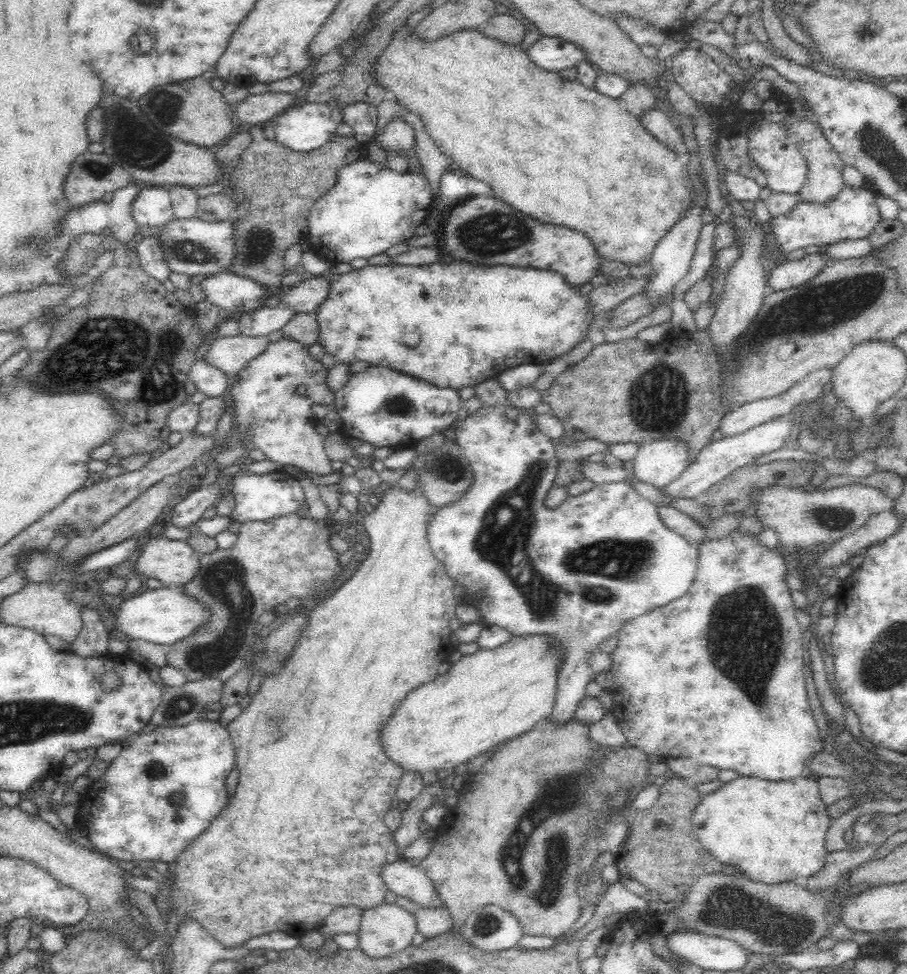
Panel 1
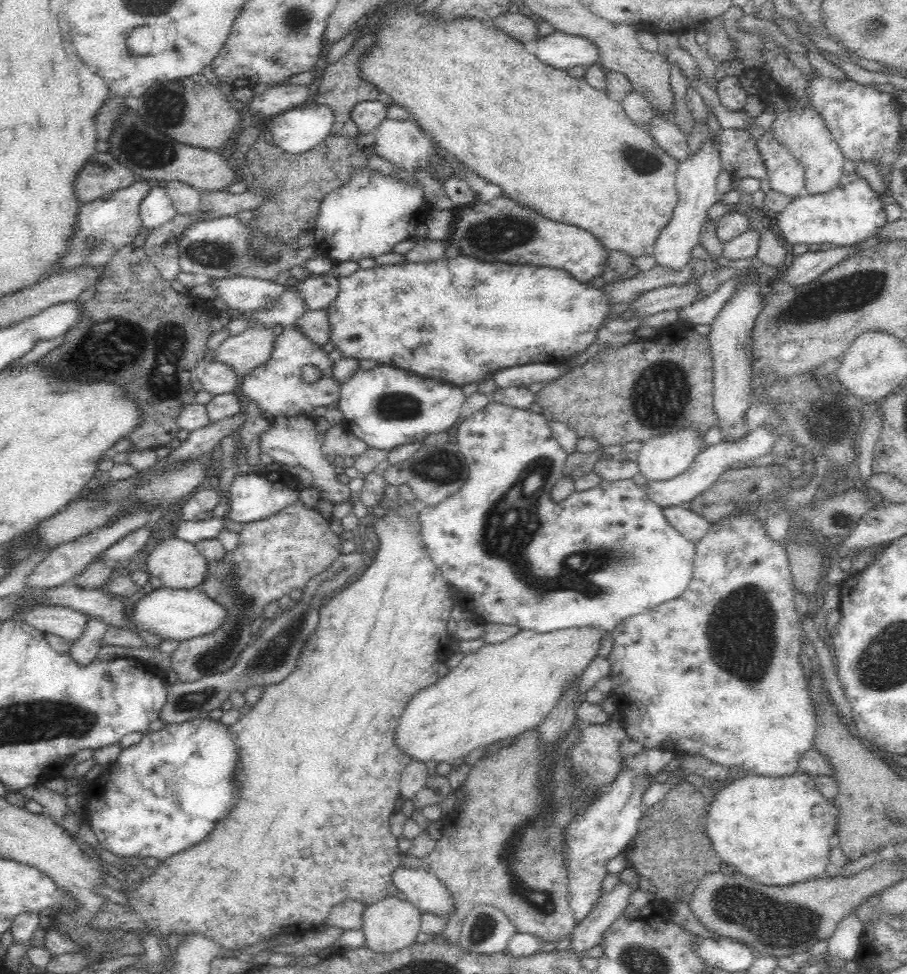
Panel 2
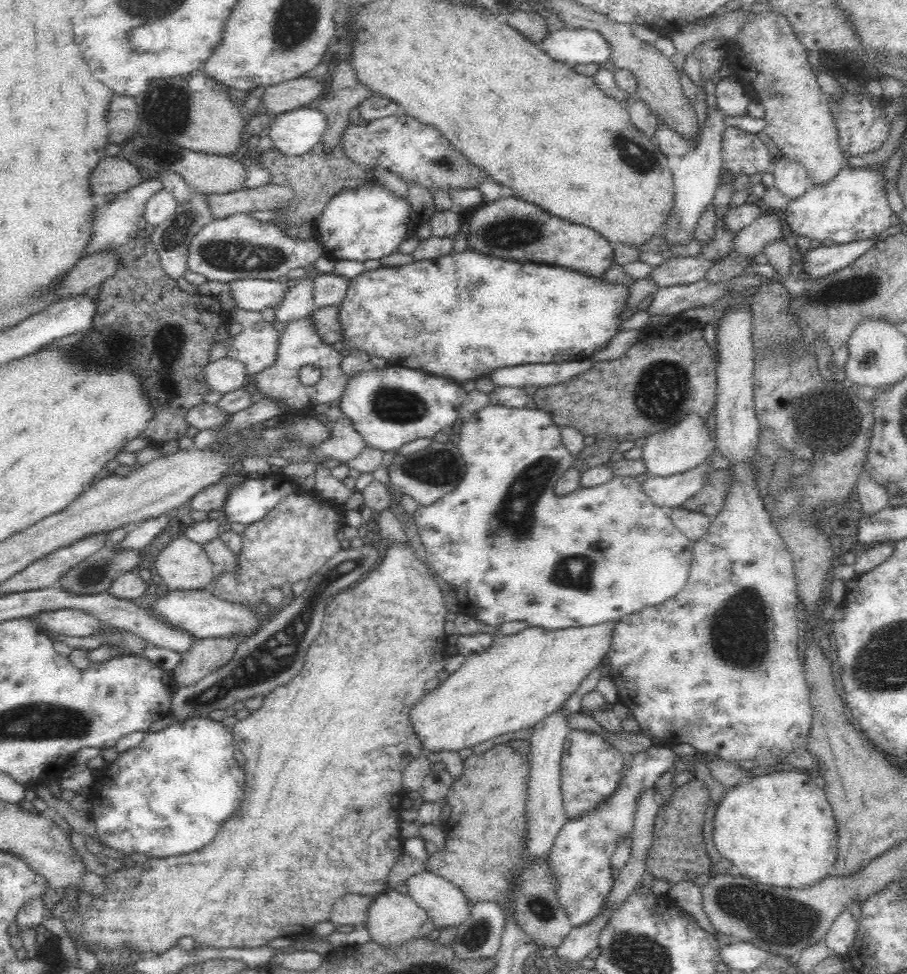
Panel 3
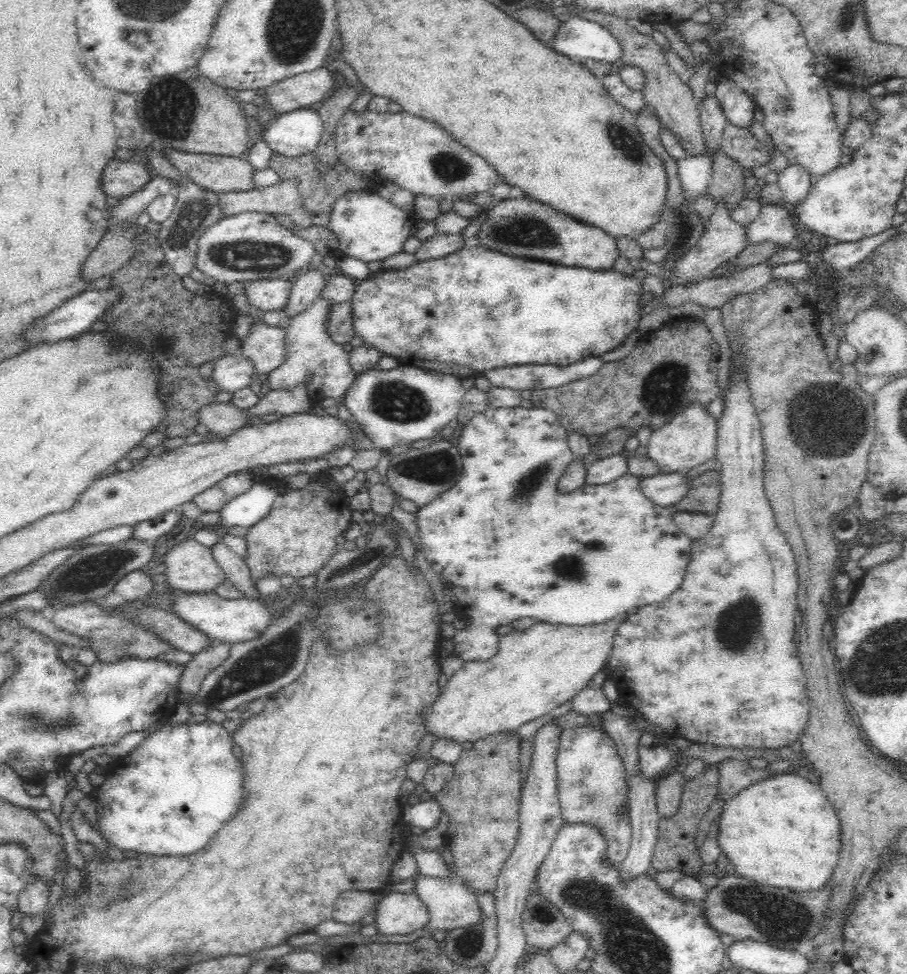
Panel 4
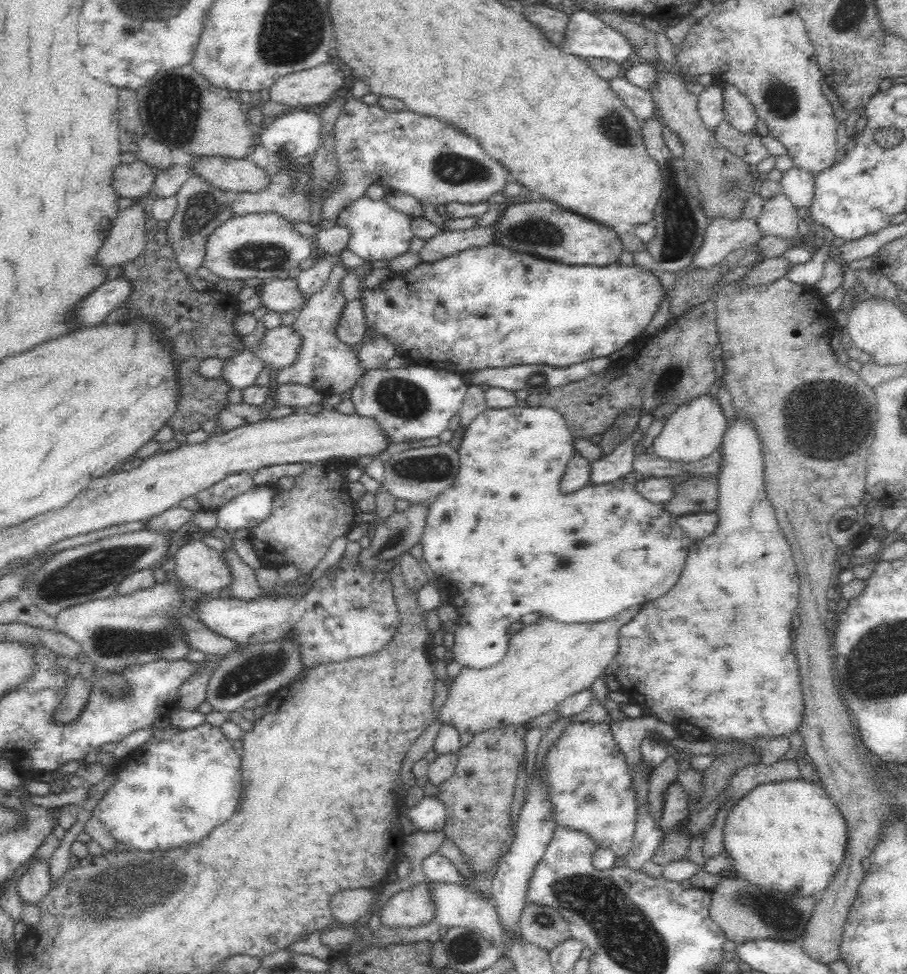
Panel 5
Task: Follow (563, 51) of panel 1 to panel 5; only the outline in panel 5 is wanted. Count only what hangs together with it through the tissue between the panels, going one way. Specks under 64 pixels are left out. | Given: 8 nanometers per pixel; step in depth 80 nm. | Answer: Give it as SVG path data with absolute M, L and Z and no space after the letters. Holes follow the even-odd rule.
M573 8L562 47L585 58L607 58L622 63L634 51L630 41L600 20L593 9Z

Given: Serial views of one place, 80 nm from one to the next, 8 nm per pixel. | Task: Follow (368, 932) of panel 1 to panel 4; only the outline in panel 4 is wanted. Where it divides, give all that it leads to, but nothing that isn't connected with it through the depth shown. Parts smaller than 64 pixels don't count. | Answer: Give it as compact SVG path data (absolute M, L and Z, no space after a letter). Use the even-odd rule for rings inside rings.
M387 890L376 907L375 926L378 934L410 934L429 921L429 910L414 892Z

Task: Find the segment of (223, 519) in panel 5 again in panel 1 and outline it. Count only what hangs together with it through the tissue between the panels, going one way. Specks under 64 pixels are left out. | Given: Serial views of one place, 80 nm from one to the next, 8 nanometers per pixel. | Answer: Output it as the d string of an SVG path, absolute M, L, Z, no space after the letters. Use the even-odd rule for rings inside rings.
M277 470L267 474L238 471L233 476L230 488L234 495L235 506L230 518L236 522L260 521L280 518L290 512L298 512L304 504L304 491L300 482L285 470Z

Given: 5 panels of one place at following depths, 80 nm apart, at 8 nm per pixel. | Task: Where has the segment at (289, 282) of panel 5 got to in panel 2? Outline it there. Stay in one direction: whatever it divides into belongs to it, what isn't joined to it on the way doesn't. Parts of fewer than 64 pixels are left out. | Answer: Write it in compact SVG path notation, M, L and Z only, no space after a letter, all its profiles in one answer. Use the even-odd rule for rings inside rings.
M234 276L211 280L216 297L228 305L231 313L248 313L262 310L279 300L289 285L284 279L266 281L251 277Z

